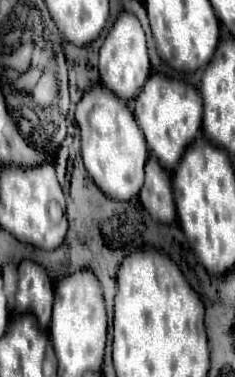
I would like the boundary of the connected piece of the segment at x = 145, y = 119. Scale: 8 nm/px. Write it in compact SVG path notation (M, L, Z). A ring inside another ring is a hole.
M152 74L136 100L132 100L132 114L144 134L148 152L162 164L162 168L172 170L186 148L194 142L202 124L202 98L194 86L170 80L160 74Z

